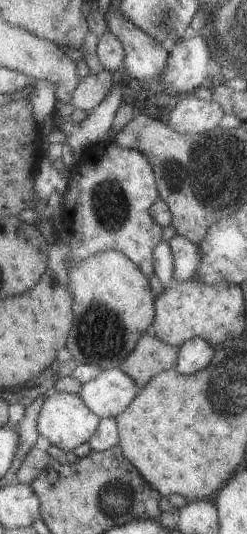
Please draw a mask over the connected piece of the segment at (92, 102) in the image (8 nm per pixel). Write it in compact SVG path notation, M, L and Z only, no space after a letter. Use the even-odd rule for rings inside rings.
M103 70L97 74L88 74L82 78L76 86L70 101L73 109L85 109L92 113L113 88L113 75L108 70Z

